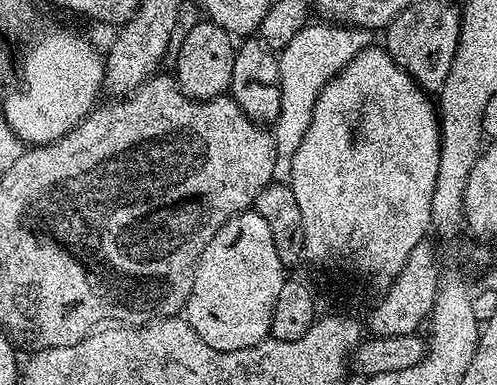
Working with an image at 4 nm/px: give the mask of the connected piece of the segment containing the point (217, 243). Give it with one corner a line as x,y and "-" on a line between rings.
253,210
238,212
225,222
225,226
221,226
221,230
217,230
217,234
213,234
209,246
205,246
205,254
201,254
201,262
195,271
193,290
187,299
185,318
193,330
197,330
201,342
209,342
213,350
224,352
257,346
257,342
271,335
273,306
277,306
277,294
281,294
284,279
285,269
281,258
277,258
277,246
273,242
269,222

